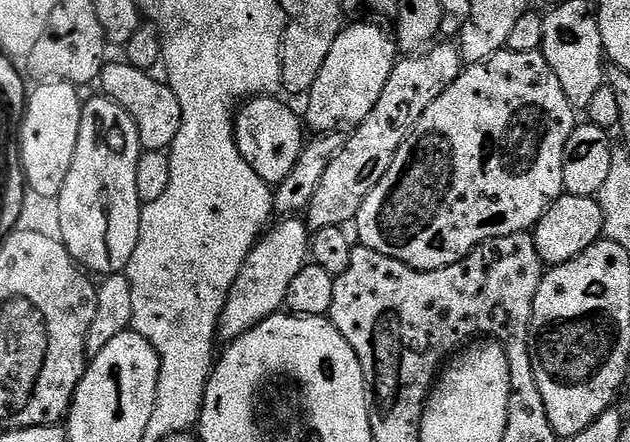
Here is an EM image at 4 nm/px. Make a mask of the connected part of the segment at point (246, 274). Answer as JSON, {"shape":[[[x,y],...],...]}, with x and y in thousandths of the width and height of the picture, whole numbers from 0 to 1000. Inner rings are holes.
{"shape":[[[454,491],[438,505],[397,566],[362,663],[356,708],[346,729],[348,769],[378,767],[387,751],[413,735],[413,726],[443,710],[449,701],[457,652],[463,647],[470,618],[476,618],[476,609],[489,593],[494,525],[484,502],[473,491]]]}

